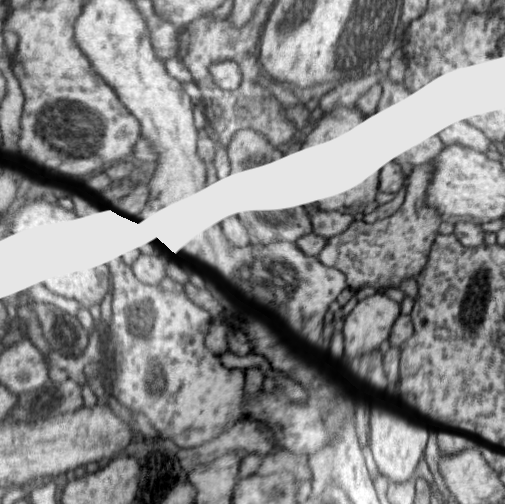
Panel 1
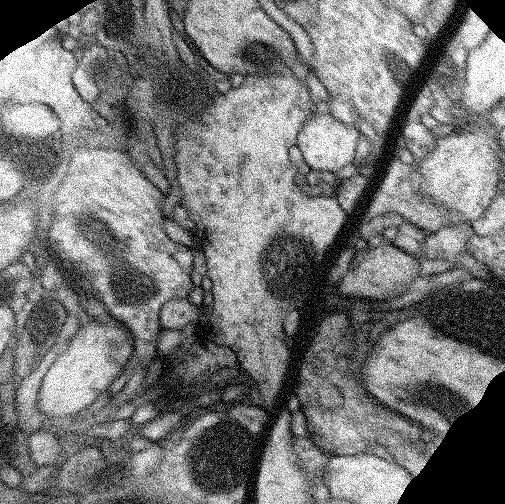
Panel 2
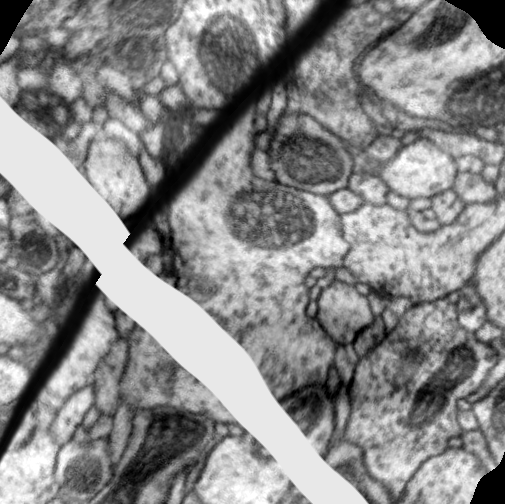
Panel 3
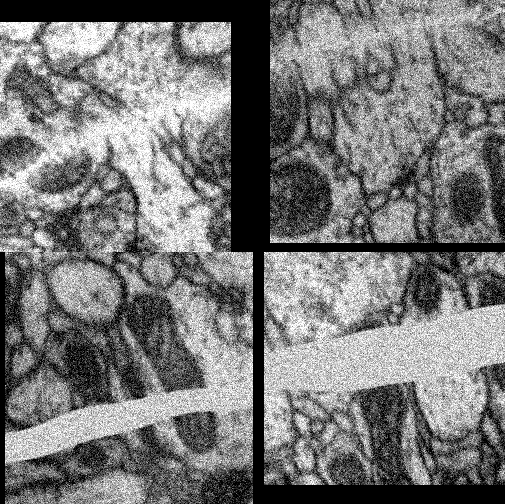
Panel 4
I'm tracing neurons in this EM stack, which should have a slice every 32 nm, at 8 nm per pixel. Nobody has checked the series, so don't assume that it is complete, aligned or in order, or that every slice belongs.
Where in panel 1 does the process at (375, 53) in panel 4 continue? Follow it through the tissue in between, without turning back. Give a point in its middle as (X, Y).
(391, 181)

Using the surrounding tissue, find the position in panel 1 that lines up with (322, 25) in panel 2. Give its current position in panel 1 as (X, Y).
(435, 396)

